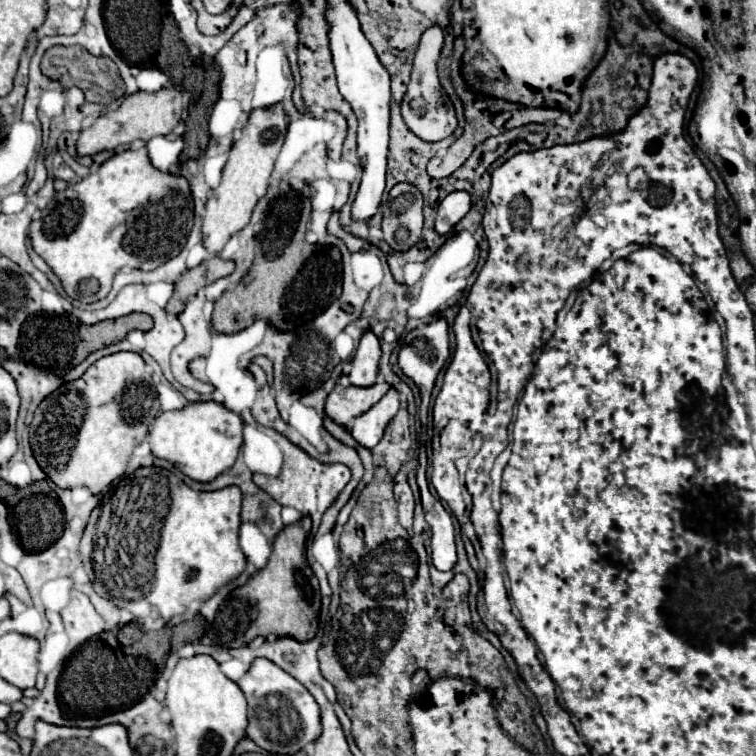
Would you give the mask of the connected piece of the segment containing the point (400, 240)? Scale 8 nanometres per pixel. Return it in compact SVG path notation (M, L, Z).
M397 183L383 209L383 239L395 251L407 251L423 231L423 197L411 183Z

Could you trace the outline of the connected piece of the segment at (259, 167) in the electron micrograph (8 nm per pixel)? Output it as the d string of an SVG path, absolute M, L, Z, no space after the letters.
M281 103L251 111L249 121L241 131L241 139L235 141L229 151L221 183L217 189L211 191L211 197L207 201L207 213L203 219L203 241L209 253L217 255L225 247L227 239L249 223L253 207L267 193L269 177L273 173L273 165L277 161L281 145L285 141L285 133L287 133L287 115Z

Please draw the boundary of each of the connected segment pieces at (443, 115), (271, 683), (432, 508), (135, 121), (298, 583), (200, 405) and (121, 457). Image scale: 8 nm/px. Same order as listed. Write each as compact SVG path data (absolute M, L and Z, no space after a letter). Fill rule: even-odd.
M431 25L423 33L419 49L415 53L411 83L407 87L407 93L405 93L403 105L401 105L401 113L403 113L407 127L423 141L441 141L457 129L457 117L455 117L453 101L447 97L445 89L439 83L437 63L441 59L441 49L443 49L443 29L439 25Z
M255 659L237 683L249 703L247 737L271 753L297 753L319 737L319 707L313 695L269 659Z
M421 445L419 448L418 460L417 485L419 485L421 505L425 511L425 519L433 531L431 561L439 571L449 571L457 563L453 519L451 519L451 513L441 505L441 501L429 493L429 482L425 475L428 467L425 445Z
M159 89L155 93L137 91L127 95L119 109L109 111L95 119L95 123L87 129L81 129L77 139L79 155L95 155L105 149L115 149L121 143L133 143L135 139L149 141L155 135L167 135L179 123L179 97L177 89Z
M301 517L297 523L279 531L273 543L273 555L269 563L253 573L253 577L233 589L221 603L215 621L207 635L215 645L233 649L251 643L257 635L291 635L299 641L311 639L317 633L317 617L321 609L319 581L305 557L305 541L311 529L311 517Z
M193 401L179 411L161 413L151 425L149 443L155 457L167 459L187 477L207 483L235 463L243 443L243 419L223 403Z
M119 351L95 361L79 379L63 383L53 391L35 411L33 423L29 427L29 441L33 455L47 477L63 489L73 489L79 485L89 487L93 493L103 493L113 479L121 477L127 469L129 457L149 431L151 407L157 393L151 375L145 369L145 361L135 351Z

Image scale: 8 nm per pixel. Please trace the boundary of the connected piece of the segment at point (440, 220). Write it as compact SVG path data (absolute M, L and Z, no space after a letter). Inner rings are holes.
M453 191L449 193L437 209L435 217L435 231L437 233L449 233L471 209L471 197L467 191Z

